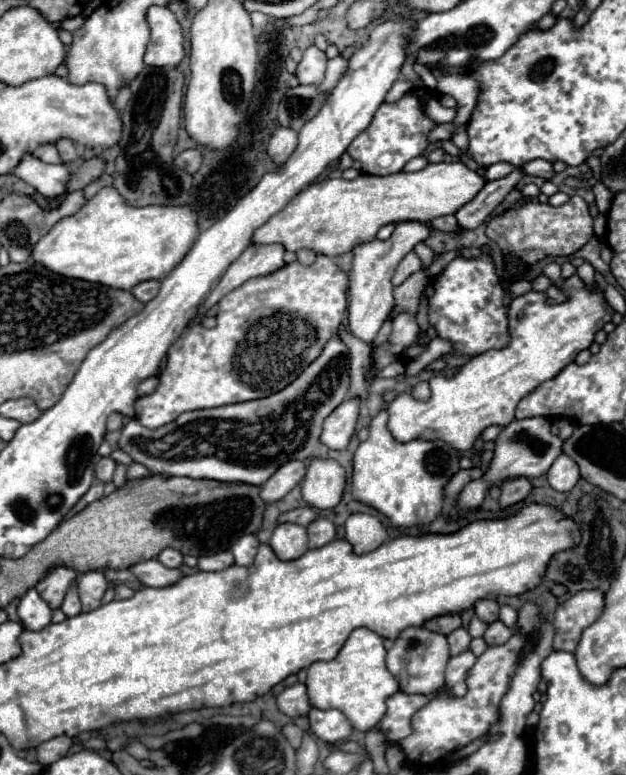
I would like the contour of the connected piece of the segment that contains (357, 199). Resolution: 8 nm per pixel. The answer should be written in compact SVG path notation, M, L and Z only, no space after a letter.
M463 161L429 163L415 173L395 173L387 177L359 175L353 181L327 179L309 185L297 193L283 211L275 213L265 225L261 225L251 243L273 245L279 243L285 251L309 249L317 255L337 257L351 251L363 241L375 239L377 231L387 223L399 221L423 221L431 223L437 217L457 213L469 203L485 185L485 177L471 171Z

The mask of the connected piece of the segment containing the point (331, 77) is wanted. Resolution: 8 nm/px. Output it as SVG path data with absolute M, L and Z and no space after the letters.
M337 55L335 59L329 59L329 63L327 63L327 73L325 73L325 79L321 81L321 85L319 85L319 87L321 87L321 89L327 89L327 91L331 91L331 89L337 85L339 77L343 75L345 67L347 67L347 59L345 59L345 57Z

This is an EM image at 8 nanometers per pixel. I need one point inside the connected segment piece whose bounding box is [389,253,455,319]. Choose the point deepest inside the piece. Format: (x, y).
(407, 296)

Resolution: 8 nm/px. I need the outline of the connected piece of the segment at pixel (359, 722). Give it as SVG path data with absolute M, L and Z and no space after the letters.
M367 627L355 629L345 641L343 649L333 661L317 661L307 669L307 693L309 701L317 709L339 709L347 713L353 729L369 731L385 715L385 699L399 691L399 683L393 679L385 665L383 637Z

